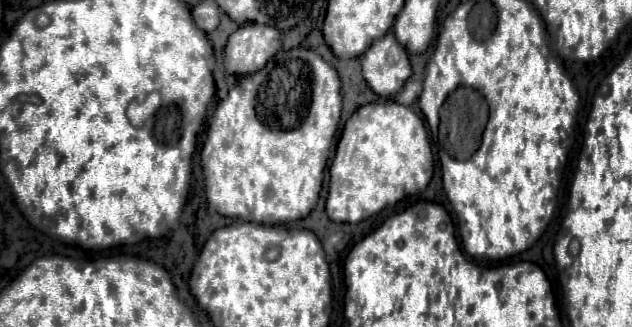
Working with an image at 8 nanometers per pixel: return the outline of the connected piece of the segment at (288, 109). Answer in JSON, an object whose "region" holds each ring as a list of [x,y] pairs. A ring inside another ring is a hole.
{"region":[[[306,48],[288,50],[286,58],[274,58],[260,72],[244,76],[228,92],[228,98],[218,104],[202,148],[202,172],[210,208],[222,216],[258,224],[306,218],[318,202],[330,142],[338,130],[342,110],[340,86],[338,72],[322,56]]]}

